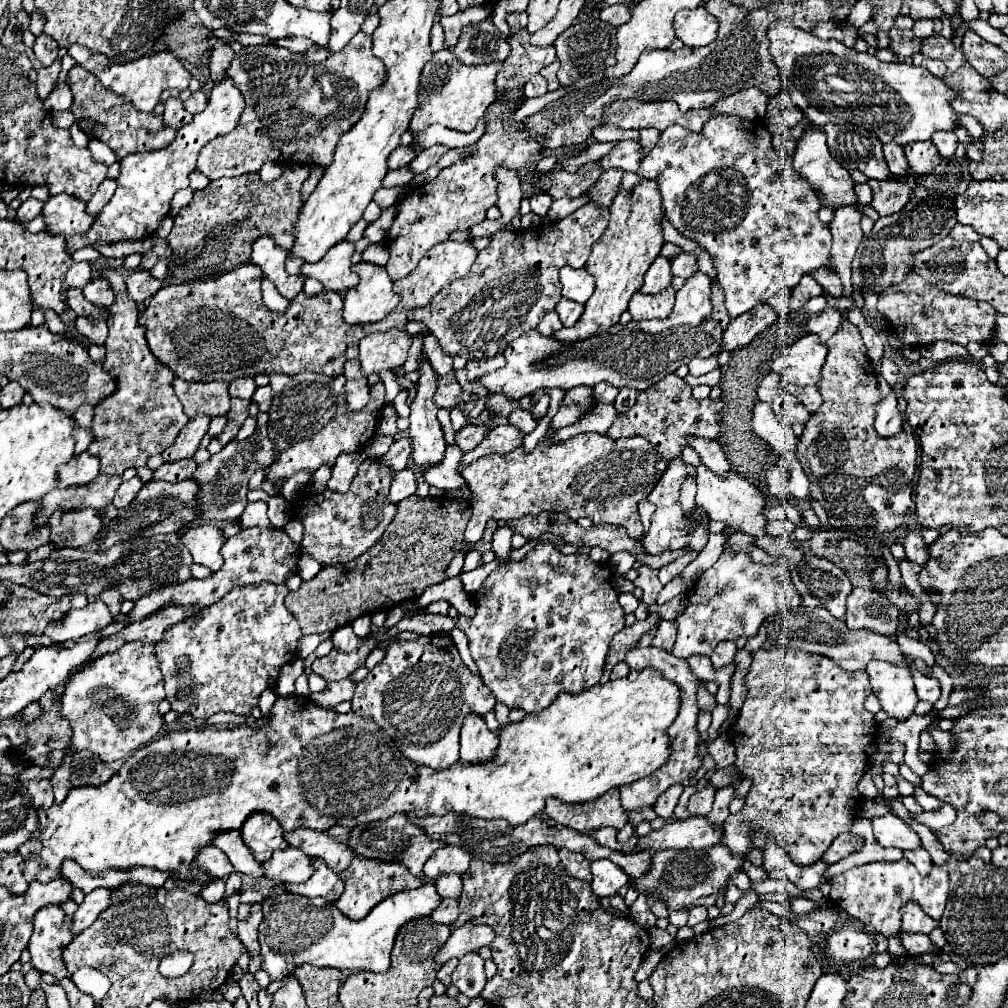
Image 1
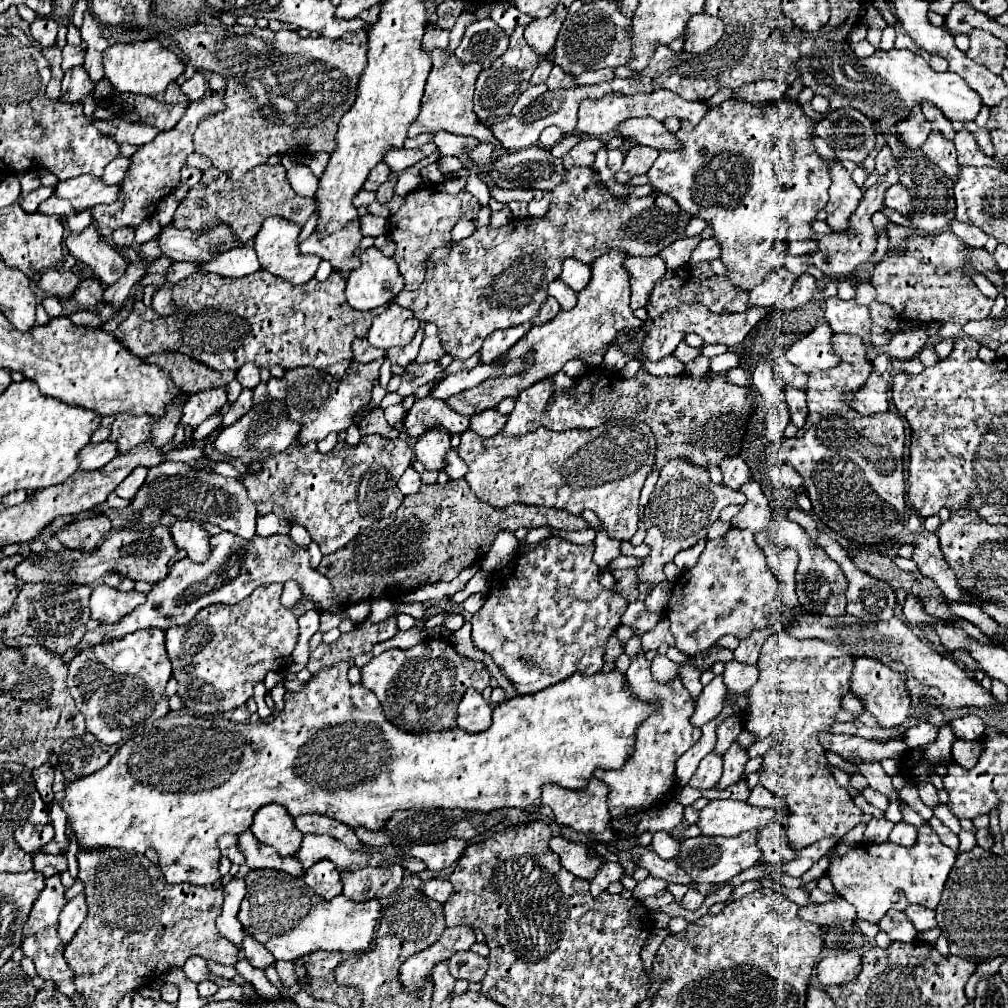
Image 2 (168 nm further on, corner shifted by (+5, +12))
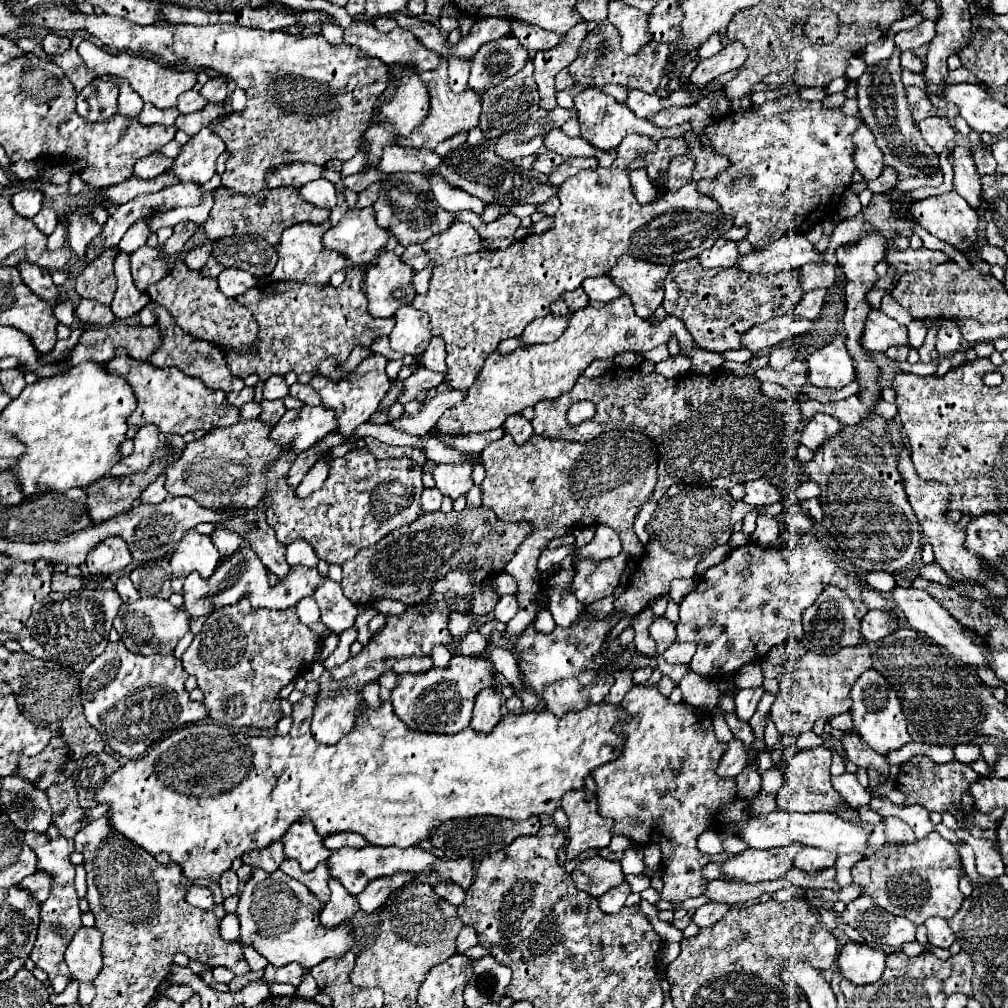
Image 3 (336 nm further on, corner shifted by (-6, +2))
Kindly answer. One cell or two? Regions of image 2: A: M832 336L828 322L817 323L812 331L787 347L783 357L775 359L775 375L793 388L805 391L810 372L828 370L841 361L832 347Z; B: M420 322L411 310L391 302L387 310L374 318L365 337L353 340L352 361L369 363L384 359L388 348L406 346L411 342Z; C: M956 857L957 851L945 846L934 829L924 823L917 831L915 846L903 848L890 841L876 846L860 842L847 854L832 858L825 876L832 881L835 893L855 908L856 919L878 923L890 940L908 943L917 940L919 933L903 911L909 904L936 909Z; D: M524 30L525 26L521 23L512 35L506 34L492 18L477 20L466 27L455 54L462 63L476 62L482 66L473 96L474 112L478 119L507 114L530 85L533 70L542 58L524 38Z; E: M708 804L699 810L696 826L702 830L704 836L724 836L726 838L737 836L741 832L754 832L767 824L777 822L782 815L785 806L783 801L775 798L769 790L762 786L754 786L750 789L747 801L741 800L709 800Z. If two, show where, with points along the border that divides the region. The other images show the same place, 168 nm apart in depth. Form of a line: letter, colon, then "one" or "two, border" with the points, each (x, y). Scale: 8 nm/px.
A: two, border (784, 355), (797, 368), (808, 375)
B: two, border (365, 337), (374, 347), (386, 350)
C: two, border (902, 911), (890, 909), (876, 922)
D: two, border (509, 35), (506, 49), (487, 67), (482, 69)
E: two, border (746, 801), (755, 806), (781, 810)

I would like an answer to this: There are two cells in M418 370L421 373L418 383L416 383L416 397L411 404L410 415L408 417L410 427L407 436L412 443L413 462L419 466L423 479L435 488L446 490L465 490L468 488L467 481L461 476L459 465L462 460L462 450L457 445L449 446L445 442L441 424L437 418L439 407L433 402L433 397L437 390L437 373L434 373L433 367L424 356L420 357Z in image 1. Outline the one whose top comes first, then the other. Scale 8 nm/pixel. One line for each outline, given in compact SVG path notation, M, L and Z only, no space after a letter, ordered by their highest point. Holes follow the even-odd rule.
M424 356L420 357L418 363L418 370L421 373L418 383L416 383L416 397L411 404L410 415L408 417L410 427L407 431L407 436L412 443L413 462L420 469L424 467L437 466L441 464L442 459L445 458L445 452L447 449L447 442L441 424L437 418L439 407L433 402L433 397L437 390L437 373L434 373L433 367L430 367L429 362Z
M447 445L445 458L437 466L424 467L421 471L423 479L435 488L446 490L465 490L467 481L461 476L459 465L463 456L457 445Z

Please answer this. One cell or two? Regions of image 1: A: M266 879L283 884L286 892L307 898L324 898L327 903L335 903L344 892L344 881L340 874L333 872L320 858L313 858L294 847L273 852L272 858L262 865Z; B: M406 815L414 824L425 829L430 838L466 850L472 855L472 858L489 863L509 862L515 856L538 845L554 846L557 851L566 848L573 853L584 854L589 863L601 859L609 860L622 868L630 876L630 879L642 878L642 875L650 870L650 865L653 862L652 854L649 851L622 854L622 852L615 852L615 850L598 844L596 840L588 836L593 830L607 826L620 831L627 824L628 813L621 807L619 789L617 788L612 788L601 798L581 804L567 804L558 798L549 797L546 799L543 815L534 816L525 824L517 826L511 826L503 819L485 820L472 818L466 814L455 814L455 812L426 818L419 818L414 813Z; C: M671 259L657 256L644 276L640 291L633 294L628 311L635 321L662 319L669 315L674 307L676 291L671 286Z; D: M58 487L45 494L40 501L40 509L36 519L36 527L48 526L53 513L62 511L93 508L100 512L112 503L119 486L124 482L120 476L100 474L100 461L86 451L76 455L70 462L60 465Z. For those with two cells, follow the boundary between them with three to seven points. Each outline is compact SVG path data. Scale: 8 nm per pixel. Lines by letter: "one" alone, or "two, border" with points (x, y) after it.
A: two, border (314, 858), (312, 860), (313, 870), (307, 879), (301, 882), (285, 882), (283, 884)
B: two, border (542, 815), (557, 826), (565, 826), (587, 835)
C: two, border (670, 285), (658, 293), (643, 293), (639, 291)
D: two, border (100, 474), (86, 483), (58, 487)

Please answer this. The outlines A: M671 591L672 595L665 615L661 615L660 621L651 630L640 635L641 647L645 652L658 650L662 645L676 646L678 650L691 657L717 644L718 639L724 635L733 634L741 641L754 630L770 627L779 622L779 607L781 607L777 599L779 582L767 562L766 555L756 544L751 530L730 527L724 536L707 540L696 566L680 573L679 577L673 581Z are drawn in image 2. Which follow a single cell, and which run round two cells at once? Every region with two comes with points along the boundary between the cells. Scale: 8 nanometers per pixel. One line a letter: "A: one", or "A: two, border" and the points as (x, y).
A: two, border (665, 615), (670, 624), (669, 631), (675, 645)

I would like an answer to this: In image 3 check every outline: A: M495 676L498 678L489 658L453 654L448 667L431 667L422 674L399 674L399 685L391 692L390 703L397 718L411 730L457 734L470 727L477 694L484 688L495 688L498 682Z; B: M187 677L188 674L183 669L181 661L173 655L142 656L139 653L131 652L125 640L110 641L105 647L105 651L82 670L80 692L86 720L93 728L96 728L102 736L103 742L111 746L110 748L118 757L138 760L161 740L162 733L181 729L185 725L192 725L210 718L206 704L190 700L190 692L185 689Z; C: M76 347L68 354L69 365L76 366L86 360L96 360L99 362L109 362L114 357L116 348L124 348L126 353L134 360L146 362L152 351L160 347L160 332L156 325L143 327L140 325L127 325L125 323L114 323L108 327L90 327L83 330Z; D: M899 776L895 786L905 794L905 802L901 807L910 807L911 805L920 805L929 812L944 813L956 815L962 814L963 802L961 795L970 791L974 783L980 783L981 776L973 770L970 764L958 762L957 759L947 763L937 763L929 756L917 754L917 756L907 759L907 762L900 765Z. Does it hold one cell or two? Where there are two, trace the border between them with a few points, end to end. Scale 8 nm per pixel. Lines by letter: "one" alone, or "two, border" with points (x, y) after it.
A: one
B: one
C: one
D: one

